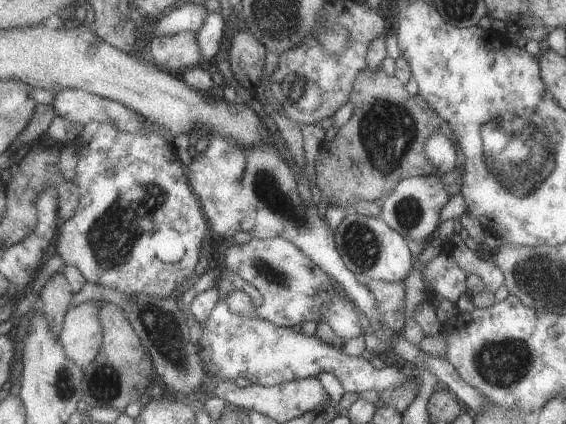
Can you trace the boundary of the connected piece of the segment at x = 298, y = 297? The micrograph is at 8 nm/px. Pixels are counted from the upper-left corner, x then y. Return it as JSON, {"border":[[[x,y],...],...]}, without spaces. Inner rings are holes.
{"border":[[[251,237],[246,243],[228,246],[222,258],[225,270],[245,280],[261,294],[262,304],[255,308],[252,317],[262,317],[281,327],[292,327],[308,320],[318,322],[324,319],[343,339],[354,338],[363,332],[358,312],[350,300],[338,296],[330,286],[331,278],[289,240],[282,237],[271,239]],[[320,308],[324,308],[321,318]]]}

